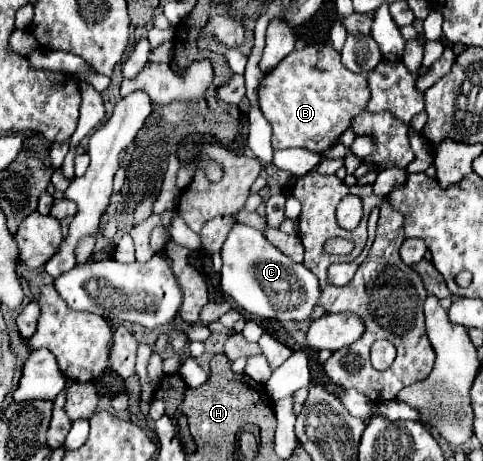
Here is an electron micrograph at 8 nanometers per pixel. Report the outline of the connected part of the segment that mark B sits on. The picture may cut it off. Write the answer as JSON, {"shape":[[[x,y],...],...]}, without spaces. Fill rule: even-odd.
{"shape":[[[310,45],[294,49],[276,69],[264,75],[258,87],[260,107],[272,125],[272,147],[304,147],[324,153],[348,129],[354,115],[366,109],[370,89],[366,75],[352,73],[340,61],[340,53],[330,45]]]}

